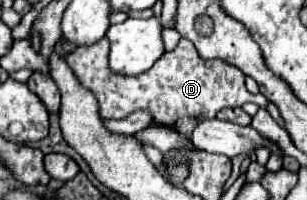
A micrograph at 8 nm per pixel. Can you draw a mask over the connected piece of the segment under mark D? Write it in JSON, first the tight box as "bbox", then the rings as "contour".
{"bbox":[64,38,270,140],"contour":[[[180,38],[172,52],[164,52],[156,64],[140,76],[112,76],[108,72],[108,40],[100,40],[88,48],[76,48],[64,62],[72,68],[78,82],[88,88],[96,100],[102,118],[120,120],[136,110],[148,110],[154,124],[172,128],[182,140],[188,140],[200,120],[210,120],[222,108],[236,108],[254,102],[266,109],[270,100],[262,94],[250,94],[244,86],[244,74],[224,60],[204,60],[190,40]]]}

